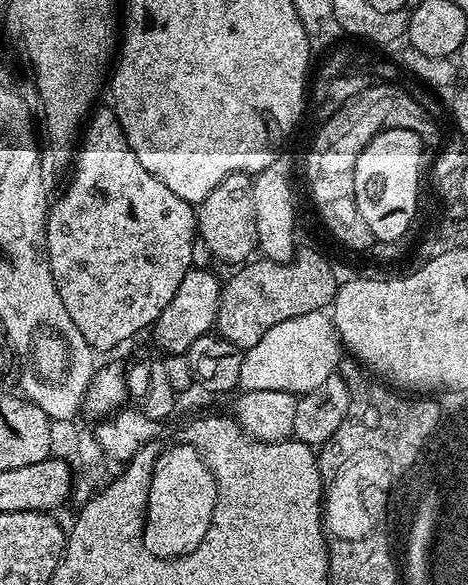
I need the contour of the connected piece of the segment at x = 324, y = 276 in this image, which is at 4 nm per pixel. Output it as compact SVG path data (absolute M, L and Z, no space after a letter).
M304 248L288 264L257 258L240 265L234 271L237 273L229 281L224 281L217 311L216 335L237 348L248 350L263 338L263 334L267 334L267 330L271 330L271 326L279 326L279 322L287 322L287 318L299 318L303 314L328 309L337 293L339 279L327 257L320 256L313 248Z

